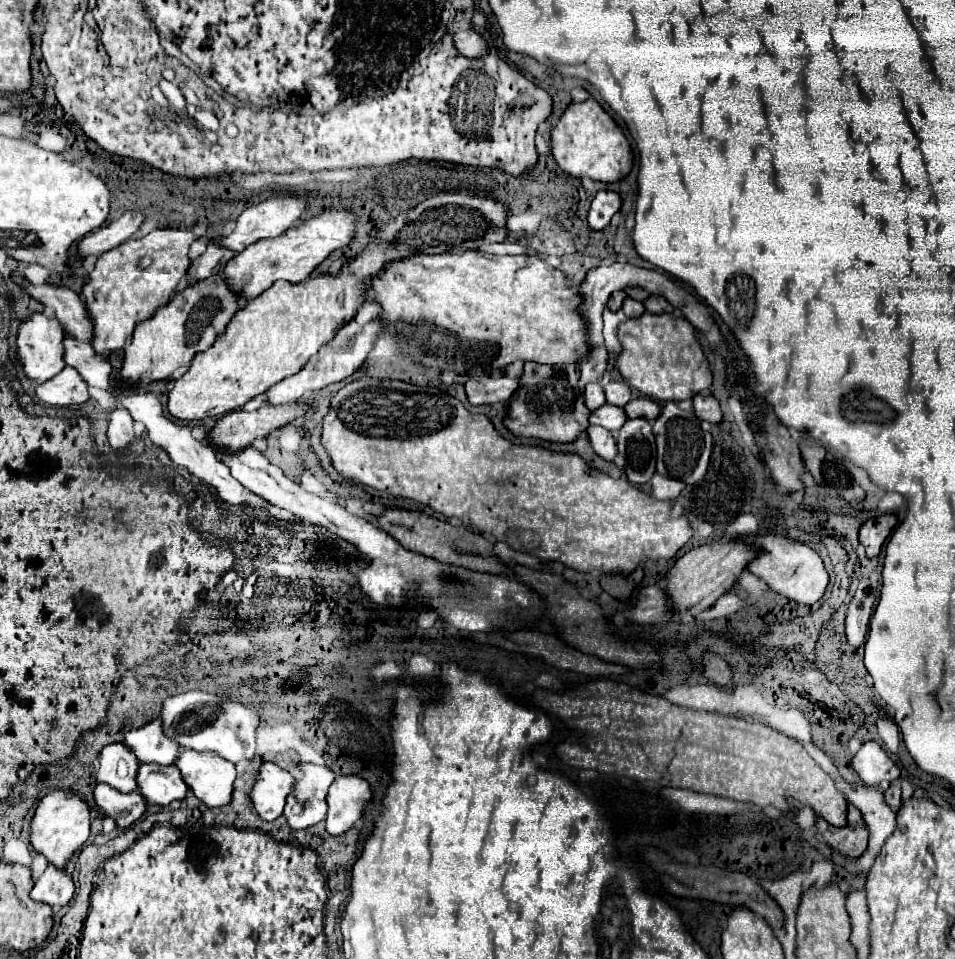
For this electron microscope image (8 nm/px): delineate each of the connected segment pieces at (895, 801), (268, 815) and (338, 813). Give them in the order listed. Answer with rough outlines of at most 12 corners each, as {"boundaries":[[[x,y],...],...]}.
{"boundaries":[[[899,780],[885,790],[885,802],[897,812],[901,806]],[[263,762],[249,792],[263,820],[283,814],[295,778]],[[339,776],[327,794],[327,832],[347,832],[371,800],[359,776]]]}

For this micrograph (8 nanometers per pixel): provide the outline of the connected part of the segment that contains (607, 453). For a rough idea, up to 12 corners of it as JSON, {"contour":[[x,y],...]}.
{"contour":[[591,426],[587,436],[601,458],[613,460],[615,436],[601,426]]}

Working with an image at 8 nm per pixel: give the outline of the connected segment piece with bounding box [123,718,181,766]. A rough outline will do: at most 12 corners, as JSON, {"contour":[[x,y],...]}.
{"contour":[[163,720],[129,730],[123,740],[141,764],[163,766],[179,758],[179,744]]}

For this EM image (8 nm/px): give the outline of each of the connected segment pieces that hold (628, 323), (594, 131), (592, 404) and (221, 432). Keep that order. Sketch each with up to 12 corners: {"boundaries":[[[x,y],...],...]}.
{"boundaries":[[[649,296],[619,326],[623,378],[657,402],[713,376],[683,316]],[[593,98],[569,104],[551,132],[559,168],[617,182],[629,140]],[[587,384],[587,408],[607,404],[601,384]],[[309,404],[235,410],[207,440],[239,452],[271,430],[301,418]]]}

